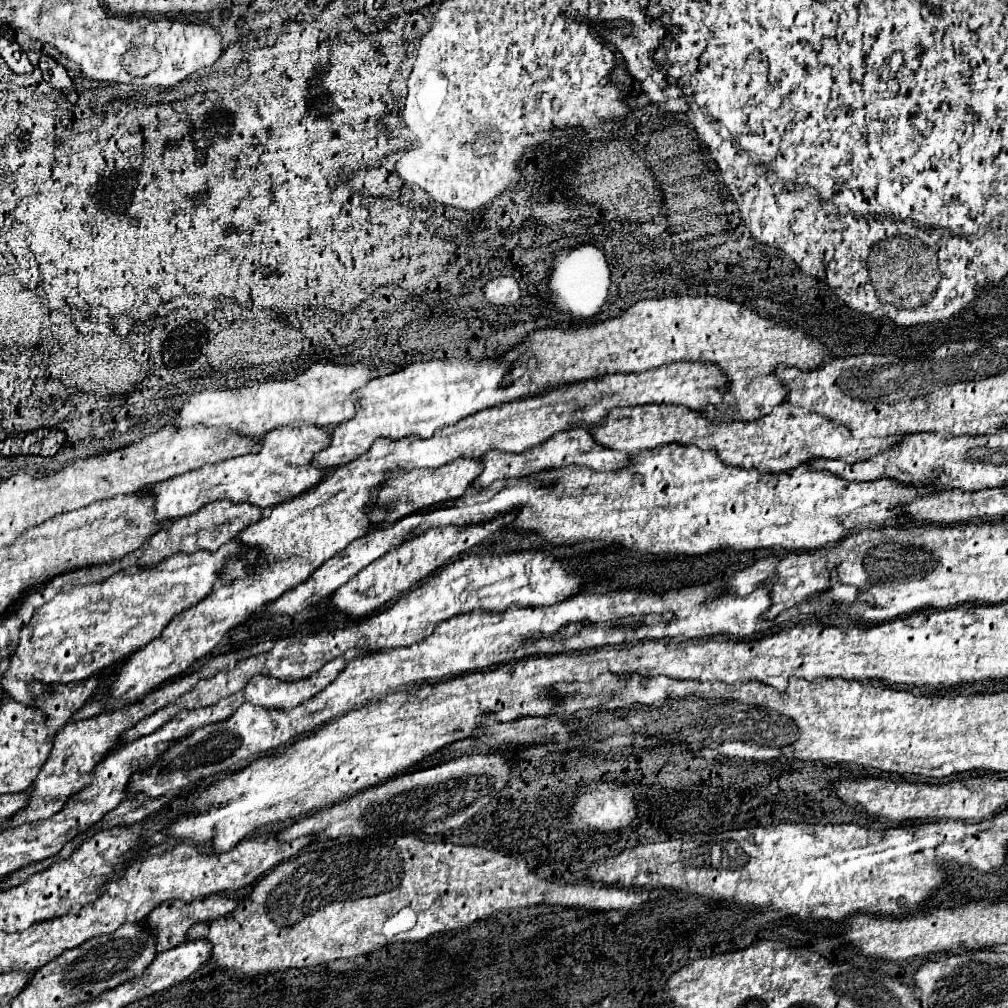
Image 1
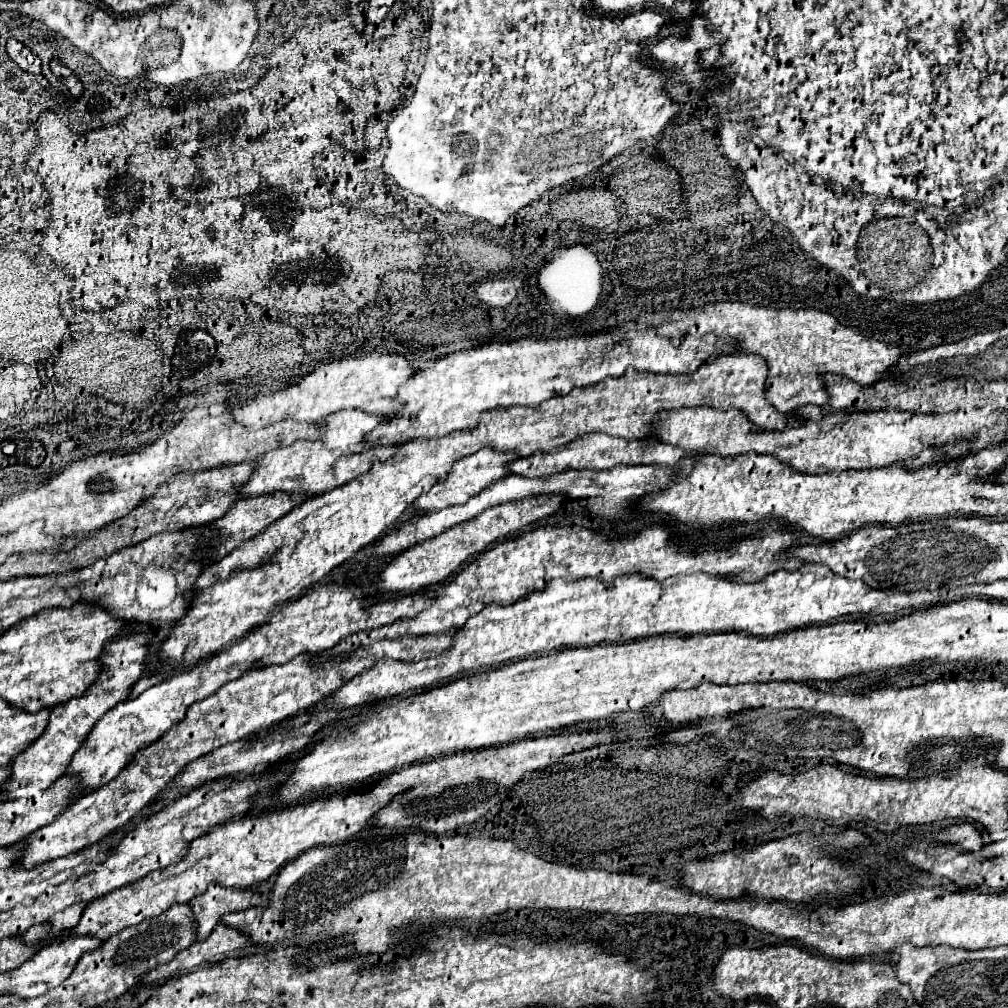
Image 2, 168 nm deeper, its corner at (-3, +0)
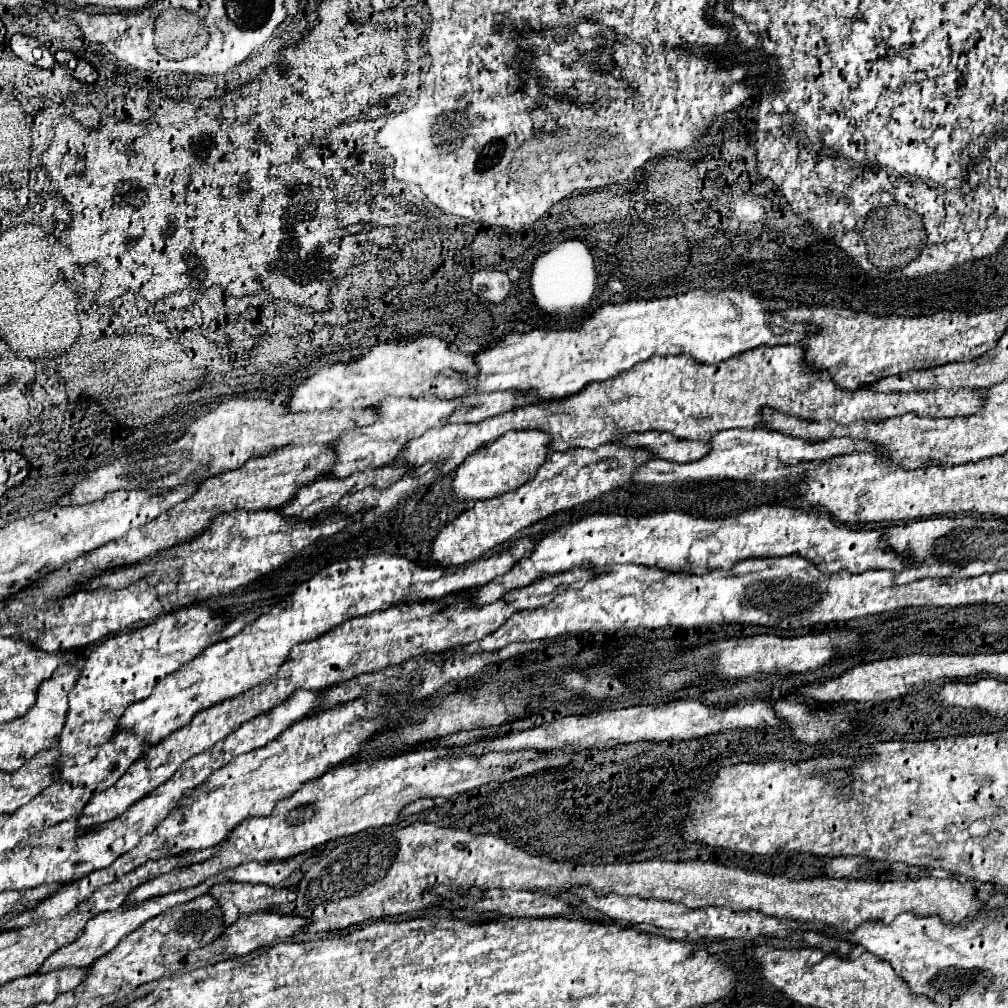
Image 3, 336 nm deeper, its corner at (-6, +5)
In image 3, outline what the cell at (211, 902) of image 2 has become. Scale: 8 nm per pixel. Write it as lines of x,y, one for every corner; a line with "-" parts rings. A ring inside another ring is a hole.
216,883
210,889
210,895
220,905
224,913
224,925
232,925
240,915
268,911
270,907
292,901
292,893
278,887
268,885
252,885
252,883

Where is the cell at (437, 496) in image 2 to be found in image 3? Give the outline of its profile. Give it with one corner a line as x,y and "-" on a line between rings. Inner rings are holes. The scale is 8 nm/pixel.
506,431
496,441
480,447
480,451
470,453
460,467
454,471
452,489
454,495
462,501
478,501
478,499
490,499
500,495
502,491
516,489
520,483
528,481
540,463
544,463
548,455
548,435
542,431

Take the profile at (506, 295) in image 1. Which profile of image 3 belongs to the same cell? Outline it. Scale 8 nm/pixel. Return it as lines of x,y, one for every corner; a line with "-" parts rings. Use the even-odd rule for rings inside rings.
476,271
472,275
472,293
478,297
490,301
490,303
502,303
510,295
512,283
506,273
502,271

